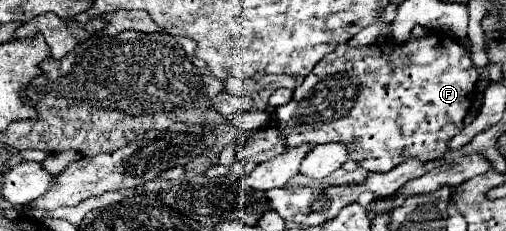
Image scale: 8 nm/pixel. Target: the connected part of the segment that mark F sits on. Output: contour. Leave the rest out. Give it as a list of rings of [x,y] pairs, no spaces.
[[[429,33],[423,39],[409,39],[405,45],[379,43],[369,47],[349,47],[343,43],[317,63],[303,85],[295,89],[295,97],[291,89],[277,89],[271,95],[269,105],[277,107],[275,117],[277,127],[285,137],[285,147],[309,145],[313,149],[323,143],[343,143],[353,151],[353,161],[357,165],[379,173],[391,171],[411,157],[417,157],[419,161],[439,157],[447,151],[447,143],[465,127],[463,119],[473,107],[475,83],[479,79],[469,53],[459,49],[459,43],[453,43],[451,37],[439,33]]]

